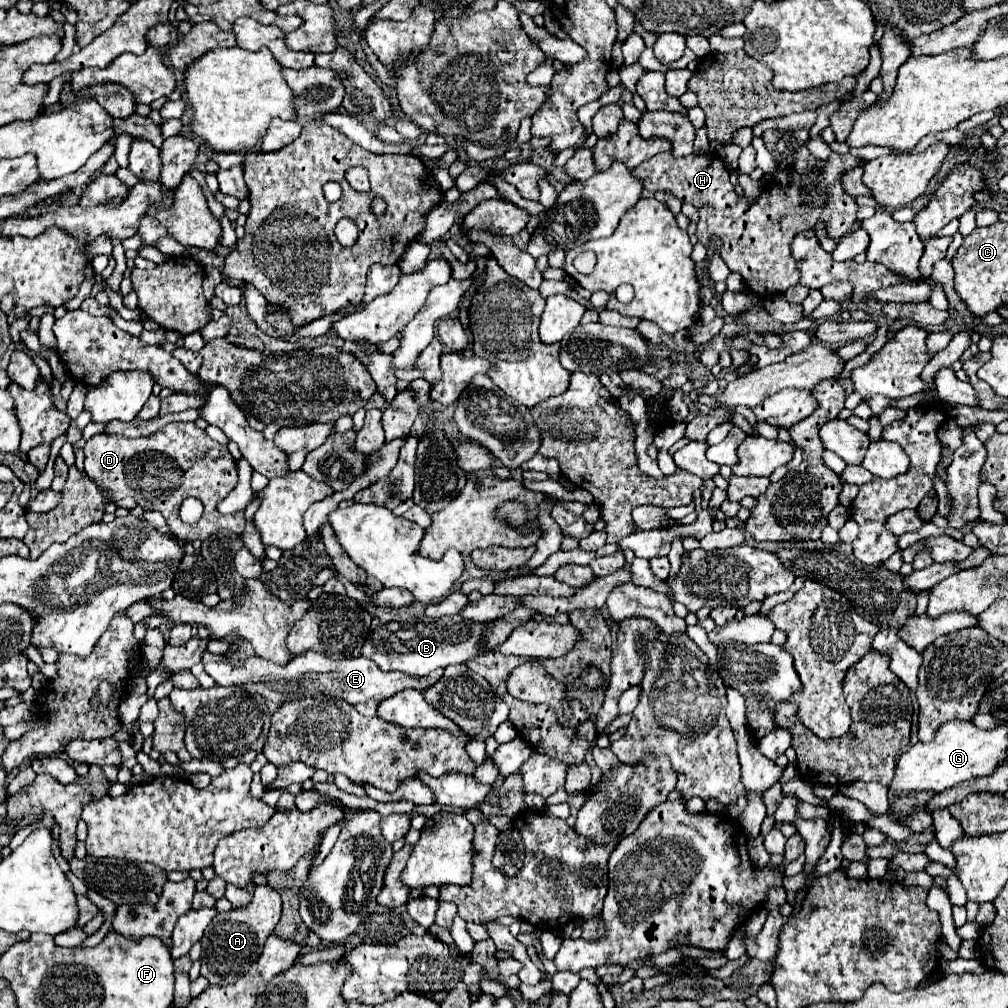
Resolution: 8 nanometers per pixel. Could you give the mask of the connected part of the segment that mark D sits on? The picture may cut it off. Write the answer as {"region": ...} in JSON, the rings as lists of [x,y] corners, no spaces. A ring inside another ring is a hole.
{"region":[[[169,422],[159,432],[133,440],[99,434],[87,440],[83,450],[85,474],[101,490],[107,490],[113,502],[131,496],[145,512],[161,512],[167,520],[167,526],[179,540],[205,540],[225,528],[235,534],[243,534],[243,514],[223,516],[217,510],[217,504],[237,486],[237,464],[225,444],[213,442],[205,430],[197,428],[193,422]],[[189,496],[199,498],[205,506],[201,520],[193,526],[179,518],[179,506]]]}

